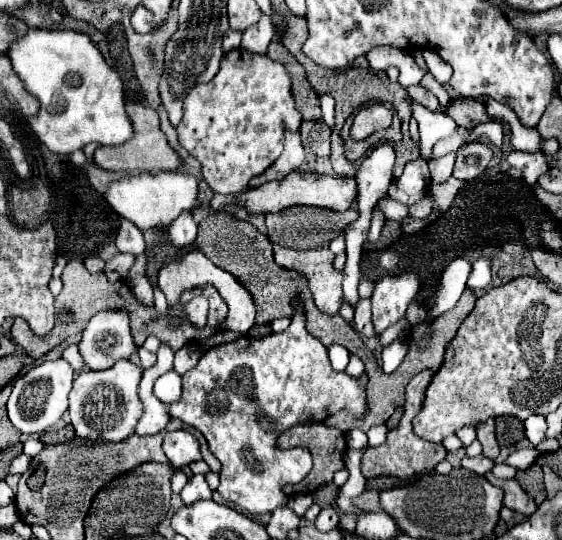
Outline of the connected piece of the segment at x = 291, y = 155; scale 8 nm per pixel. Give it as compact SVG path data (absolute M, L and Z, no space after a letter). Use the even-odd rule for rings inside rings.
M287 132L285 134L285 150L283 154L261 174L261 176L255 176L249 186L251 188L257 188L269 180L283 180L289 172L297 170L301 164L305 162L305 150L301 146L301 138L299 138L299 132L291 134Z

